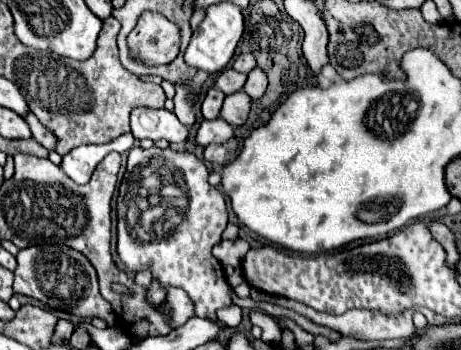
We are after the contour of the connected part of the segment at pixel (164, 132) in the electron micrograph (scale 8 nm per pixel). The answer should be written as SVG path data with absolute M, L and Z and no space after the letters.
M136 108L130 114L130 128L132 128L132 136L136 140L166 138L170 142L182 144L188 138L188 128L184 124L180 124L180 120L174 116L174 112L168 112L164 108L160 108L160 110Z

